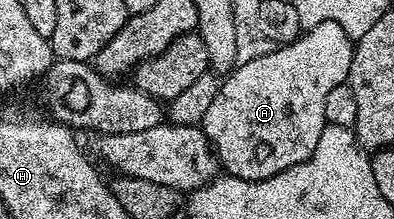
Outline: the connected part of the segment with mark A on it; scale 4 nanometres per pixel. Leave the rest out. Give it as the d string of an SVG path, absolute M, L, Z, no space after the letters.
M319 21L312 26L314 29L302 32L296 41L290 41L287 45L274 48L274 53L265 53L262 57L253 57L246 65L238 64L236 68L228 74L226 81L220 82L215 99L211 103L211 107L207 107L203 118L203 132L212 148L215 150L215 157L218 162L225 164L224 172L231 177L239 177L243 181L262 181L268 177L273 177L277 173L284 173L286 169L291 169L295 165L306 161L315 151L315 147L321 138L321 131L325 128L327 122L325 112L323 111L323 103L327 99L327 91L331 91L331 87L342 84L349 76L349 68L353 62L353 45L347 40L344 31L340 25L333 21Z

